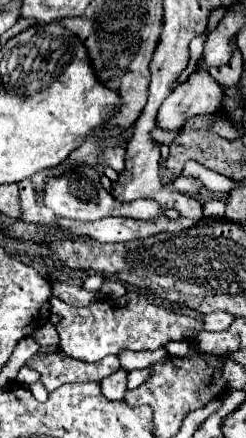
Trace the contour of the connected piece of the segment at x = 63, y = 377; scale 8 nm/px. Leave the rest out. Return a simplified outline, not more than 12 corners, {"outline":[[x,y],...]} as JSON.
{"outline":[[60,349],[40,351],[26,367],[48,391],[70,381],[102,381],[118,355],[84,363]]}

